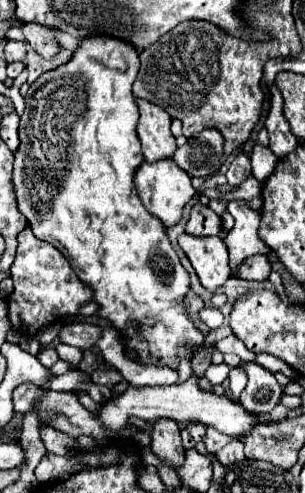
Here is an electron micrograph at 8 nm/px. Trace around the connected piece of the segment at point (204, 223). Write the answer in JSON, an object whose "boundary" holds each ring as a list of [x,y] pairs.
{"boundary":[[[195,203],[191,207],[191,217],[185,225],[185,231],[189,235],[197,235],[197,237],[207,237],[207,235],[217,235],[221,231],[221,217],[217,213],[213,213],[209,207]]]}

